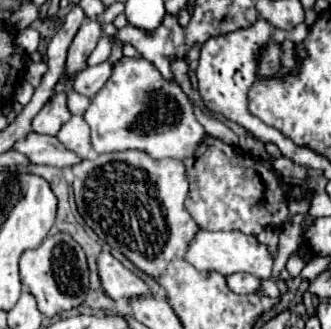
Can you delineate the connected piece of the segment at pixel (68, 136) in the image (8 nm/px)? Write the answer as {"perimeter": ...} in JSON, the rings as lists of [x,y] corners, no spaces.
{"perimeter":[[[74,115],[66,125],[62,125],[62,129],[58,131],[56,139],[70,151],[78,153],[80,157],[88,157],[90,153],[90,133],[88,133],[88,125],[80,115]]]}

